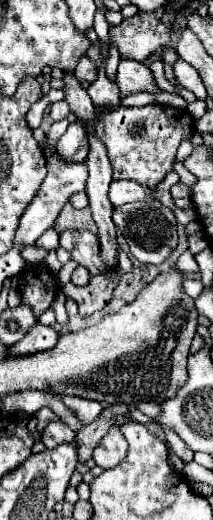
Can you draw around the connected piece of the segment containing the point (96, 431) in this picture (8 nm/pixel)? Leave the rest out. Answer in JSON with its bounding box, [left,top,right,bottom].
[76,404,130,460]

